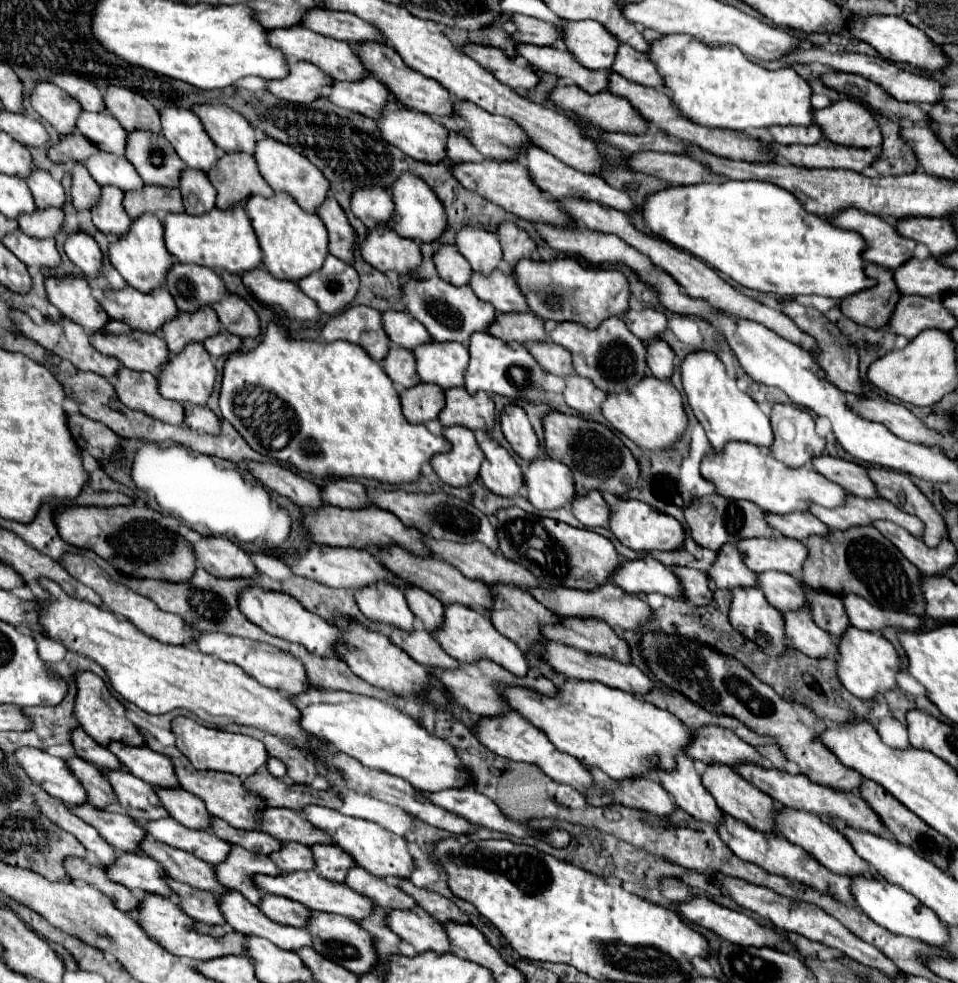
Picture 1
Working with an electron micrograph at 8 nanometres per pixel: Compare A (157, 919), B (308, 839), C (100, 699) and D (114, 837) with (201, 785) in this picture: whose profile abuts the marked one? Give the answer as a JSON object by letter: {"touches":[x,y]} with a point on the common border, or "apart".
{"A":"apart","B":{"touches":[260,817]},"C":{"touches":[144,737]},"D":"apart"}

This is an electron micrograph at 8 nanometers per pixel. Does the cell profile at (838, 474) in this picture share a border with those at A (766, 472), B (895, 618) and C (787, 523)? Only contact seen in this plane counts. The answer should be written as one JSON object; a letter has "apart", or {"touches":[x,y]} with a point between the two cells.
{"A":{"touches":[829,480]},"B":"apart","C":"apart"}

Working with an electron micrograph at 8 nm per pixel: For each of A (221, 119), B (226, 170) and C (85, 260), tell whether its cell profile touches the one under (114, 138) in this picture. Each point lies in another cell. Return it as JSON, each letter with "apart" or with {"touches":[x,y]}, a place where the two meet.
{"A":"apart","B":"apart","C":"apart"}

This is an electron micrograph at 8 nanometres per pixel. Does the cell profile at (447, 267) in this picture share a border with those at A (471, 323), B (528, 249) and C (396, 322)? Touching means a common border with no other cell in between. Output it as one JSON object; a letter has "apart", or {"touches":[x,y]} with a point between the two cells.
{"A":{"touches":[451,282]},"B":"apart","C":"apart"}

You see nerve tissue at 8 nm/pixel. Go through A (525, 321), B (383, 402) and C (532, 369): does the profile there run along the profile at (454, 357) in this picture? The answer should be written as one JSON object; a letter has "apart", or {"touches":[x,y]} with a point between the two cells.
{"A":"apart","B":"apart","C":{"touches":[465,366]}}

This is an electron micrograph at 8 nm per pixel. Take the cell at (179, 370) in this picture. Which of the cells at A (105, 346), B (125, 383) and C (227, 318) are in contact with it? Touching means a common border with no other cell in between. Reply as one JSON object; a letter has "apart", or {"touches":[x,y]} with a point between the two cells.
{"A":{"touches":[162,363]},"B":{"touches":[162,395]},"C":"apart"}

